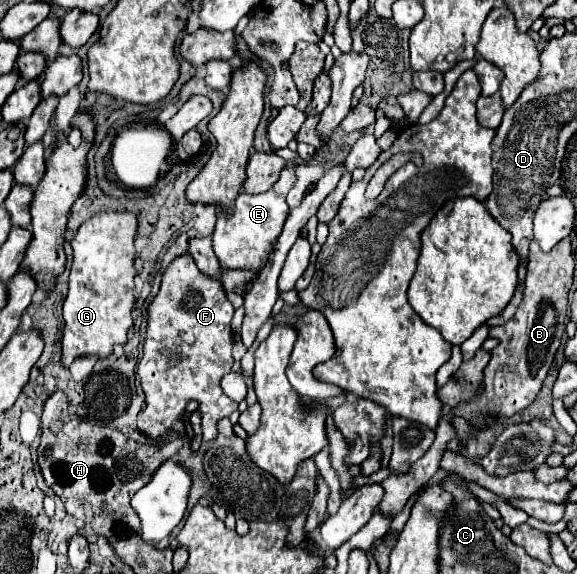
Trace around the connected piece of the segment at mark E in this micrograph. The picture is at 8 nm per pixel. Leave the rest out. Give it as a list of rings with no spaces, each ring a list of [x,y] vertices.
[[[284,168],[280,172],[278,182],[270,190],[266,190],[262,194],[240,192],[230,214],[228,212],[218,214],[216,228],[212,234],[212,246],[214,246],[214,254],[218,256],[220,268],[238,268],[238,270],[260,272],[268,264],[268,258],[276,246],[276,238],[280,238],[280,230],[288,216],[286,194],[294,182],[296,182],[294,172]]]

